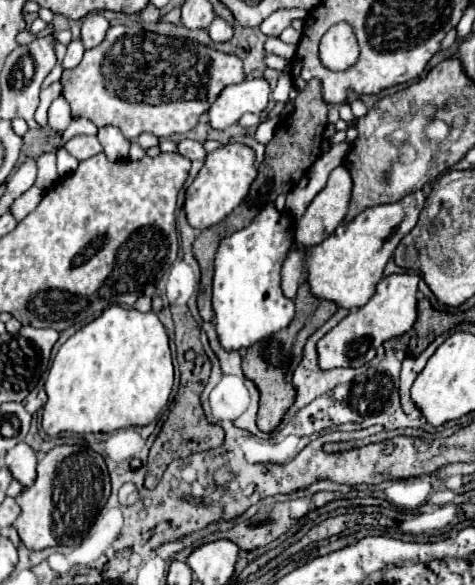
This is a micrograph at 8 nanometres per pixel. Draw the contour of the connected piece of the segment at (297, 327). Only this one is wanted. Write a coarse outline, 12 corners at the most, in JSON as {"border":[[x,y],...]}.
{"border":[[300,284],[296,318],[250,346],[244,376],[260,392],[256,424],[274,432],[296,396],[302,346],[338,308]]}

